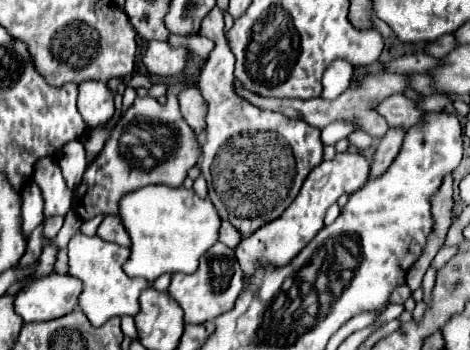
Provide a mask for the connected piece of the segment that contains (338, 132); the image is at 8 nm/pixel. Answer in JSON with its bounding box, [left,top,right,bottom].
[321,122,355,144]

